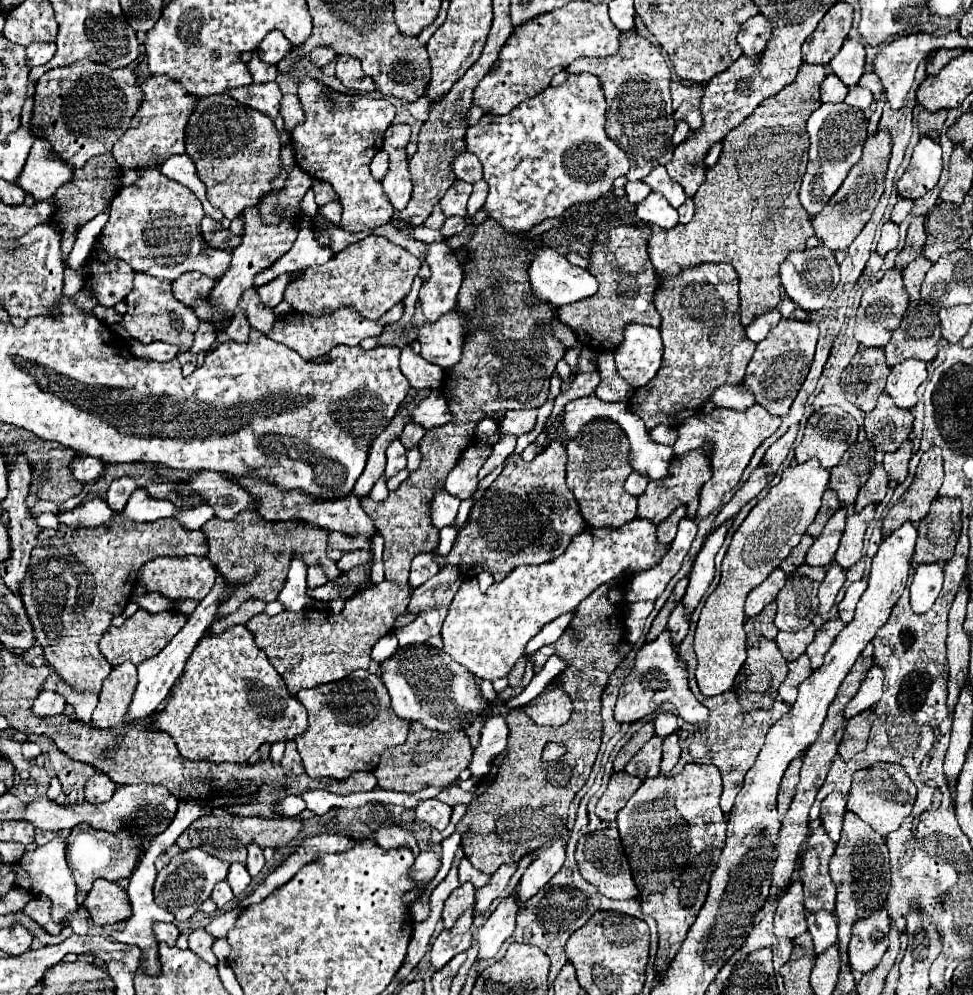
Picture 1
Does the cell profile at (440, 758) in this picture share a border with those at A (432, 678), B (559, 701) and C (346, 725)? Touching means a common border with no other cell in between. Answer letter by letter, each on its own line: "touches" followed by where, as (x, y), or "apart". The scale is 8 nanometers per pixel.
A: touches (434, 730)
B: apart
C: touches (392, 747)

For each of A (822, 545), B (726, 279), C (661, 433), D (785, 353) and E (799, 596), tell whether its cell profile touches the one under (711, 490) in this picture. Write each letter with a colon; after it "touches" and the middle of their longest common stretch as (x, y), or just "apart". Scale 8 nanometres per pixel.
A: apart
B: touches (689, 417)
C: touches (676, 438)
D: touches (766, 410)
E: apart

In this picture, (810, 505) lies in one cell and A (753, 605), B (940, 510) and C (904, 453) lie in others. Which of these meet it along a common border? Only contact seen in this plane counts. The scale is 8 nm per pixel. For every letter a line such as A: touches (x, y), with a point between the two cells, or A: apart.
A: touches (754, 588)
B: apart
C: apart

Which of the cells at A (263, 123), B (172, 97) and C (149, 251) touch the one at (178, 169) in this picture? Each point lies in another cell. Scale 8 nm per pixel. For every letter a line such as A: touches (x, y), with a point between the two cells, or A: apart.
A: touches (204, 185)
B: touches (170, 157)
C: touches (185, 186)

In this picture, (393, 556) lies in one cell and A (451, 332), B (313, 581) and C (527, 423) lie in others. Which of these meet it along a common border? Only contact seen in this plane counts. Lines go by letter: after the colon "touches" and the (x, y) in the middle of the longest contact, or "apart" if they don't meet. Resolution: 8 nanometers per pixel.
A: touches (466, 338)
B: apart
C: touches (516, 408)

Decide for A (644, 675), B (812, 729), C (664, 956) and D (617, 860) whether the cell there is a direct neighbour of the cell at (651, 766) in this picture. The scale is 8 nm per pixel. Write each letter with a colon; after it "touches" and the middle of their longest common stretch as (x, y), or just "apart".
A: apart
B: apart
C: touches (651, 777)
D: apart

